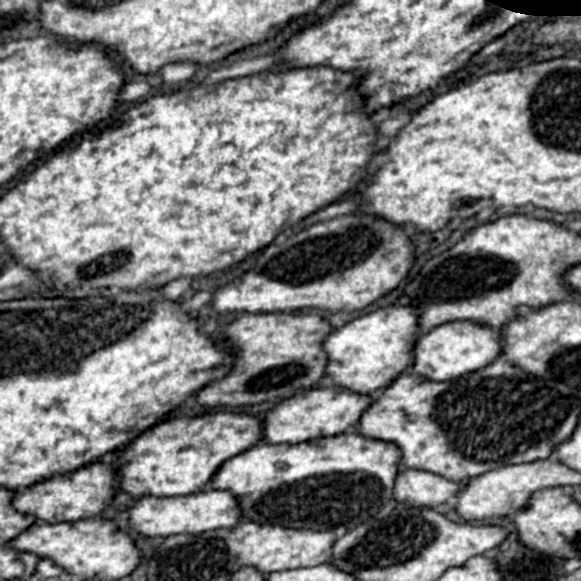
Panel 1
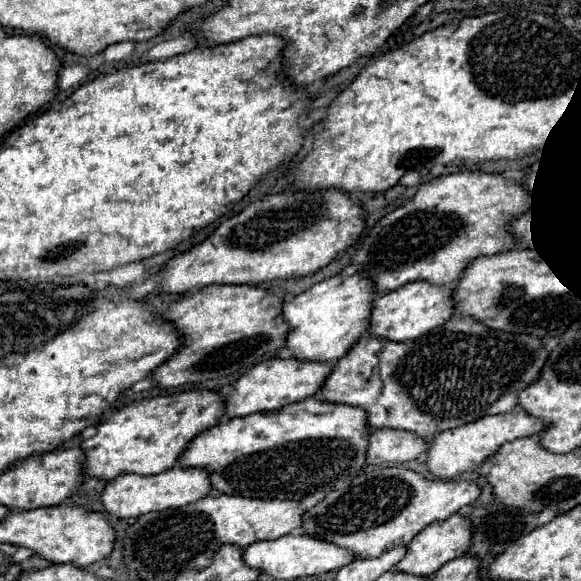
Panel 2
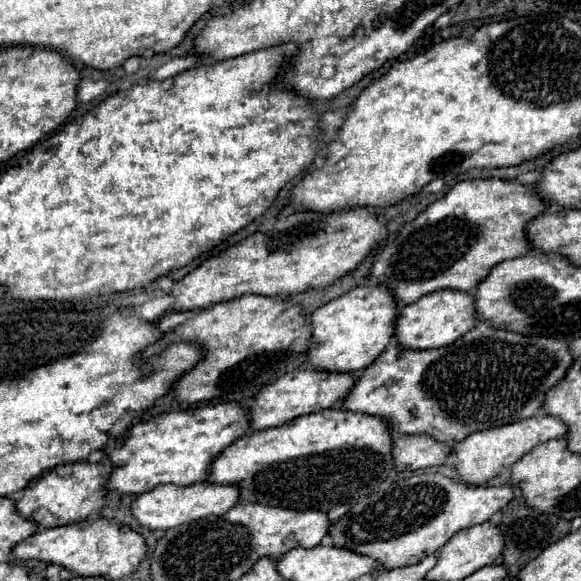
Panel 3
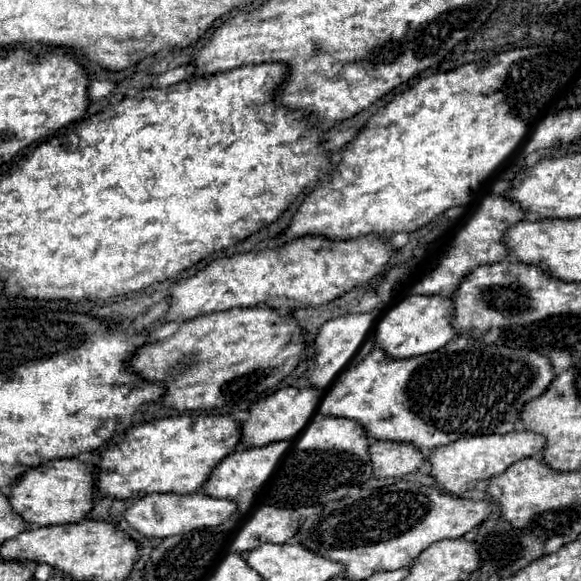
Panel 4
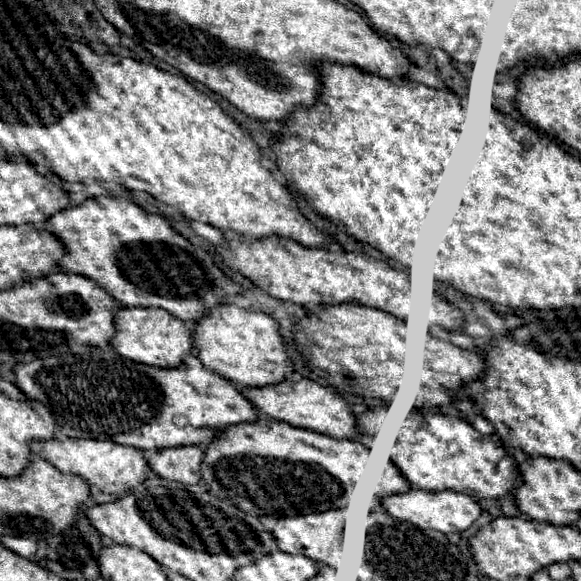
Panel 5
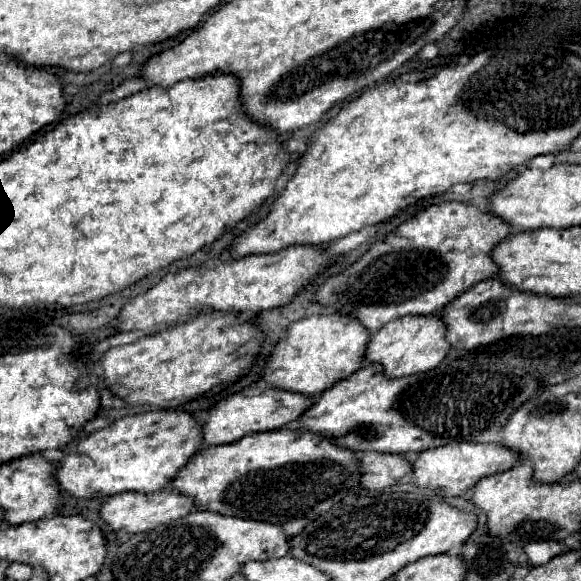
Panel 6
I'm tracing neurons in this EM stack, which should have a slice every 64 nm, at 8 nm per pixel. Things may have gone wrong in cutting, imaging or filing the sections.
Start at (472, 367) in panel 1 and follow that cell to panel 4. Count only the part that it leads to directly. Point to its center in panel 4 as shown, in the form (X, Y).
(420, 325)

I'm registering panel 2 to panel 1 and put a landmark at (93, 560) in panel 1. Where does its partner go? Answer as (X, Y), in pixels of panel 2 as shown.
(78, 542)

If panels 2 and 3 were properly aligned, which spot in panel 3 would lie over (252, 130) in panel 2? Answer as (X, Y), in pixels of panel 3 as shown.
(283, 138)

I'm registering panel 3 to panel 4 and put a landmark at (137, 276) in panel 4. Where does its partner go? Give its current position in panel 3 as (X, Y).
(126, 278)

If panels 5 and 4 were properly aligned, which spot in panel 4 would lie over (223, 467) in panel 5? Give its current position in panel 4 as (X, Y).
(339, 463)

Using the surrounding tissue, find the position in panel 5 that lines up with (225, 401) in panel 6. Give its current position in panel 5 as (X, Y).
(349, 399)

